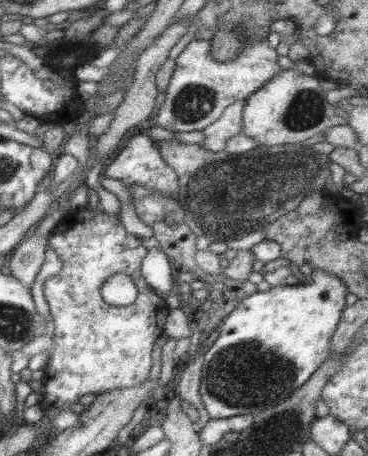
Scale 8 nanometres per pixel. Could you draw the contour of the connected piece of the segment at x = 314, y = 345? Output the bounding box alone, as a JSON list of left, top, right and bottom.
[199,270,347,419]

